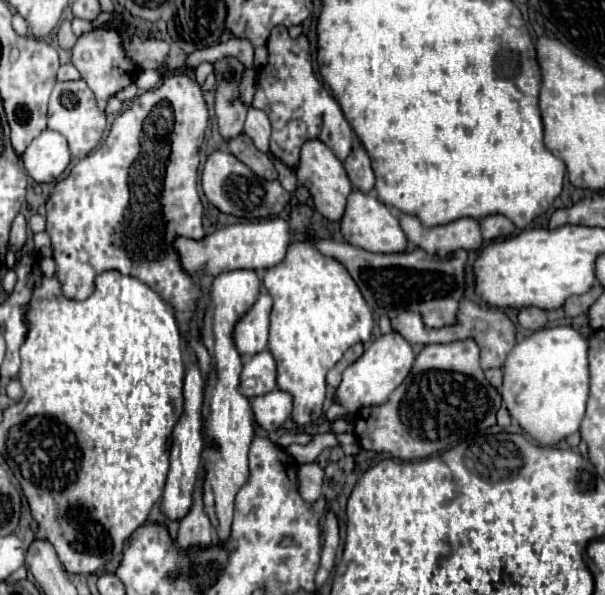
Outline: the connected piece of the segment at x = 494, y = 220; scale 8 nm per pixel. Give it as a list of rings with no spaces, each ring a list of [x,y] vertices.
[[[501,214],[487,216],[487,218],[479,220],[479,224],[481,224],[481,232],[483,232],[485,242],[491,242],[495,238],[505,238],[515,230],[513,222],[509,218],[505,218],[505,216],[501,216]]]

